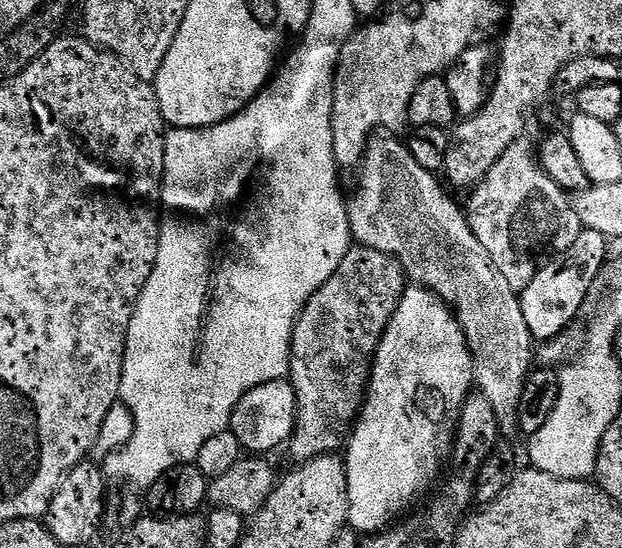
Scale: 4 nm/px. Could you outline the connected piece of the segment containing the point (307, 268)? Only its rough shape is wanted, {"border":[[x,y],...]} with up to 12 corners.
{"border":[[336,67],[169,128],[124,344],[141,491],[193,464],[353,248]]}

